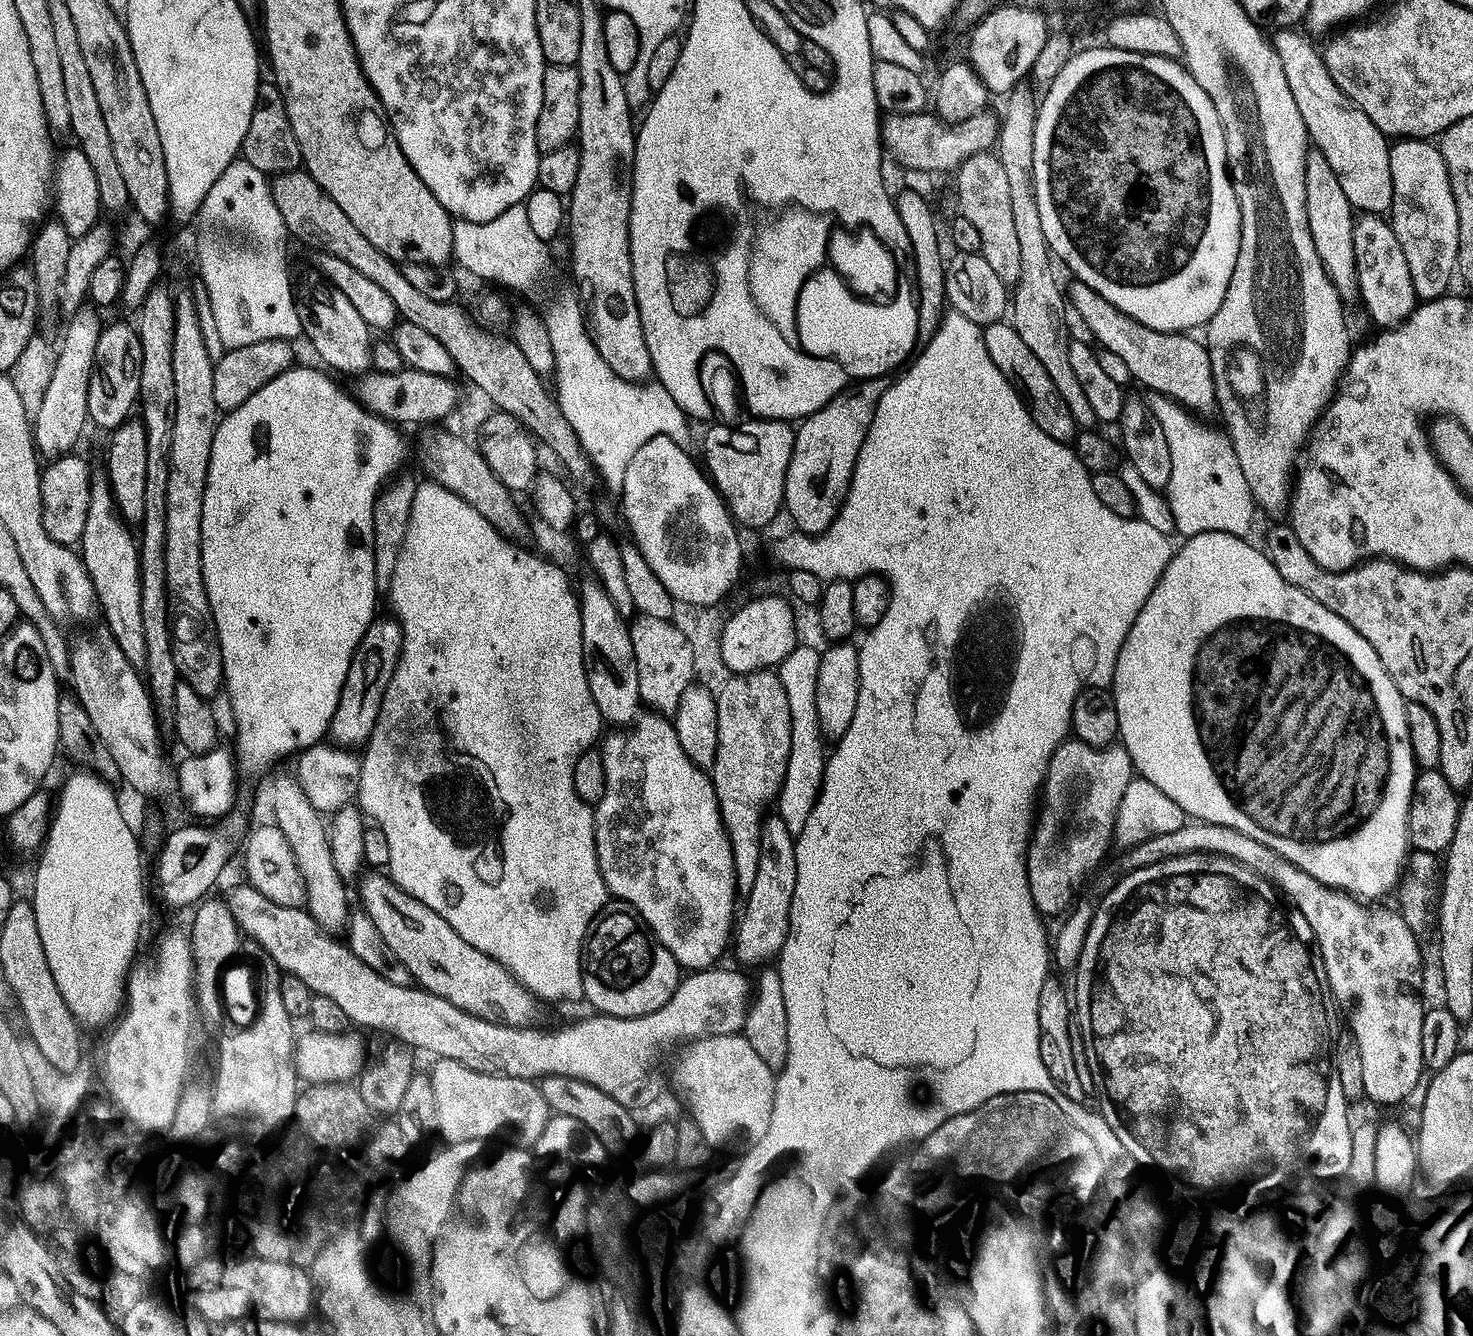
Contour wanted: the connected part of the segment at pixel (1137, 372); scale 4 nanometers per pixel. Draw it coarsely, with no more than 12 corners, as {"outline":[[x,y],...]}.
{"outline":[[1092,287],[1068,302],[1152,394],[1196,414],[1216,408],[1207,347],[1151,330]]}

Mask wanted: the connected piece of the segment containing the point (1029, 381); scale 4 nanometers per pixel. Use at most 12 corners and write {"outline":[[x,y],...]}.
{"outline":[[1011,323],[986,324],[986,354],[1042,434],[1078,426],[1050,374]]}

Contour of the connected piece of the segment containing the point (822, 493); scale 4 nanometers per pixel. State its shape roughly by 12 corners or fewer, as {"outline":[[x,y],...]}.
{"outline":[[876,392],[799,421],[784,483],[799,531],[840,513]]}

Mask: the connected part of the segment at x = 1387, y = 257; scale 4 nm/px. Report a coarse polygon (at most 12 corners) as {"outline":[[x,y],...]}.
{"outline":[[1383,215],[1353,223],[1359,303],[1377,329],[1418,303]]}

